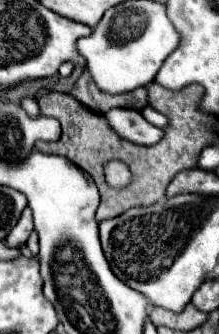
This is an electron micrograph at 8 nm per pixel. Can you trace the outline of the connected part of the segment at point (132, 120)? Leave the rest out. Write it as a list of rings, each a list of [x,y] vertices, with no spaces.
[[[113,108],[105,114],[105,118],[121,138],[127,138],[133,144],[151,146],[163,138],[163,132],[159,134],[161,128],[147,122],[139,110]]]

